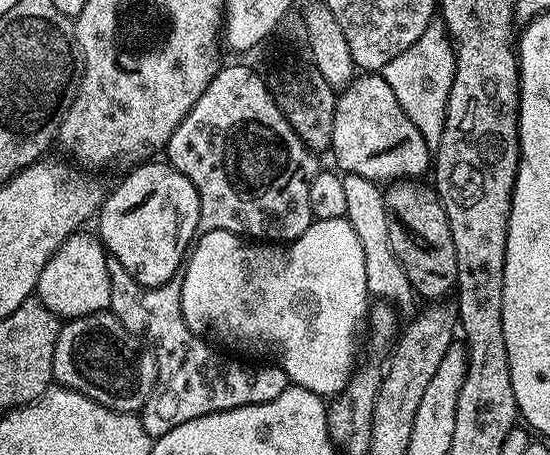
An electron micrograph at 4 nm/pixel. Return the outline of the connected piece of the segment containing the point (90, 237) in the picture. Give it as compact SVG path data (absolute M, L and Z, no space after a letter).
M79 231L73 233L60 248L54 252L52 259L44 263L44 271L40 271L38 288L36 290L37 300L48 307L60 319L73 319L76 317L87 317L93 313L101 313L109 310L110 307L110 280L108 279L108 256L105 245L102 244L102 238L93 232Z

